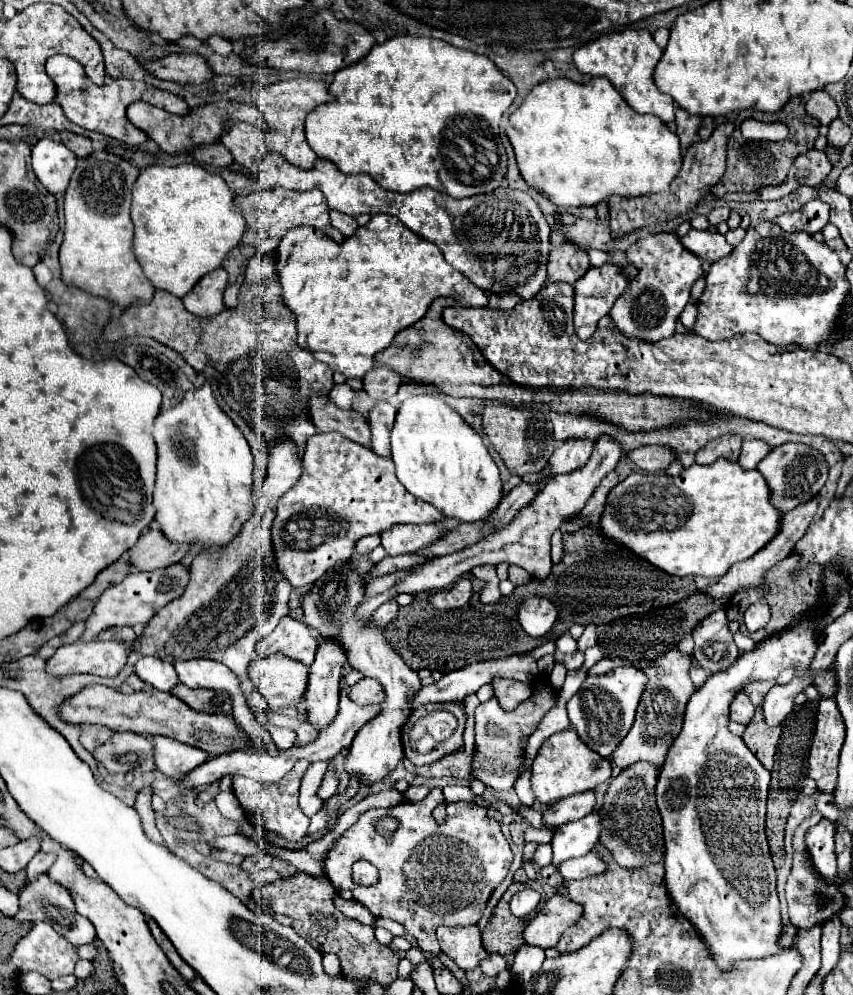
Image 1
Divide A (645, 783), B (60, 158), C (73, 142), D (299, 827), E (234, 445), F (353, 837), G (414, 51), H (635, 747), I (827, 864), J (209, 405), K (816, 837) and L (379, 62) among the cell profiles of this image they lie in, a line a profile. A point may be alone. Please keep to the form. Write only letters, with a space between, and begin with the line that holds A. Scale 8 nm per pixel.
A
B
C
D
E J
F
G L
H
I K

